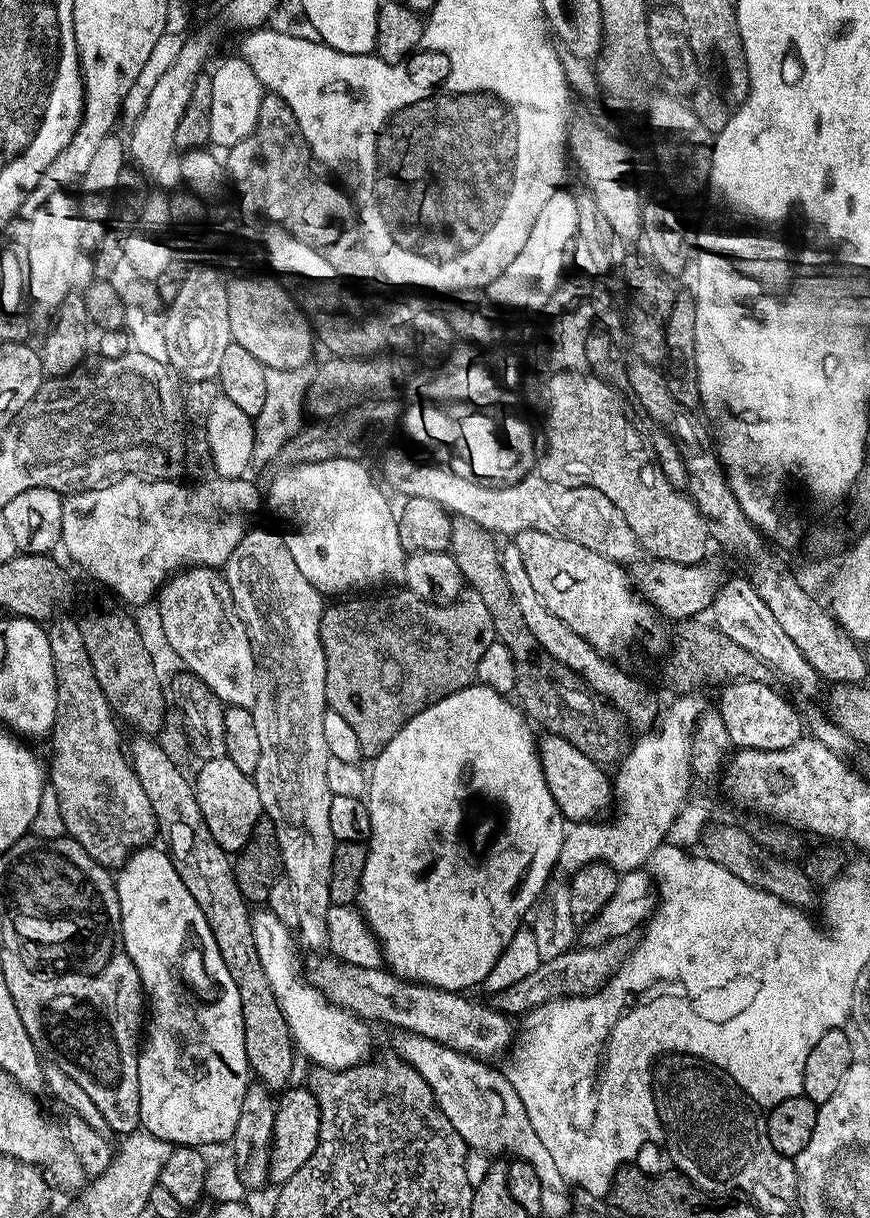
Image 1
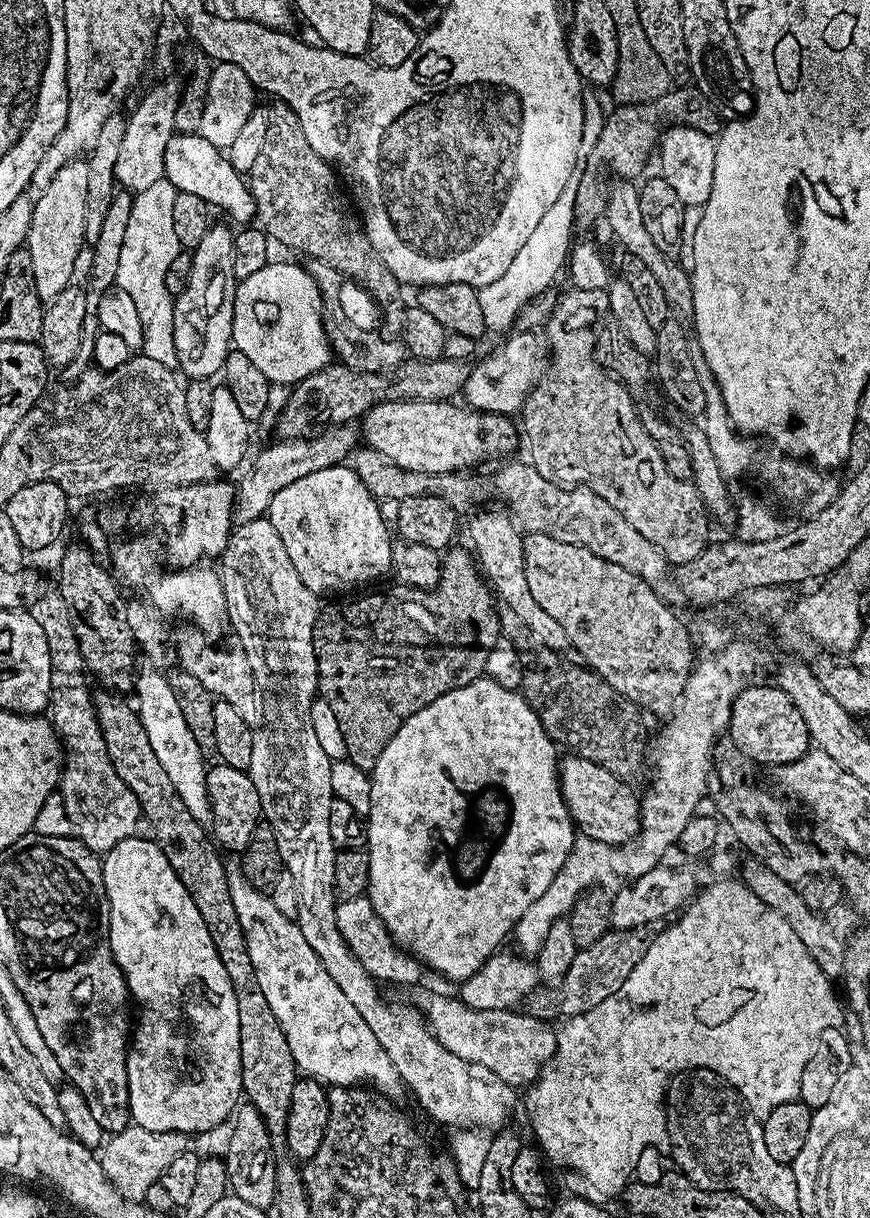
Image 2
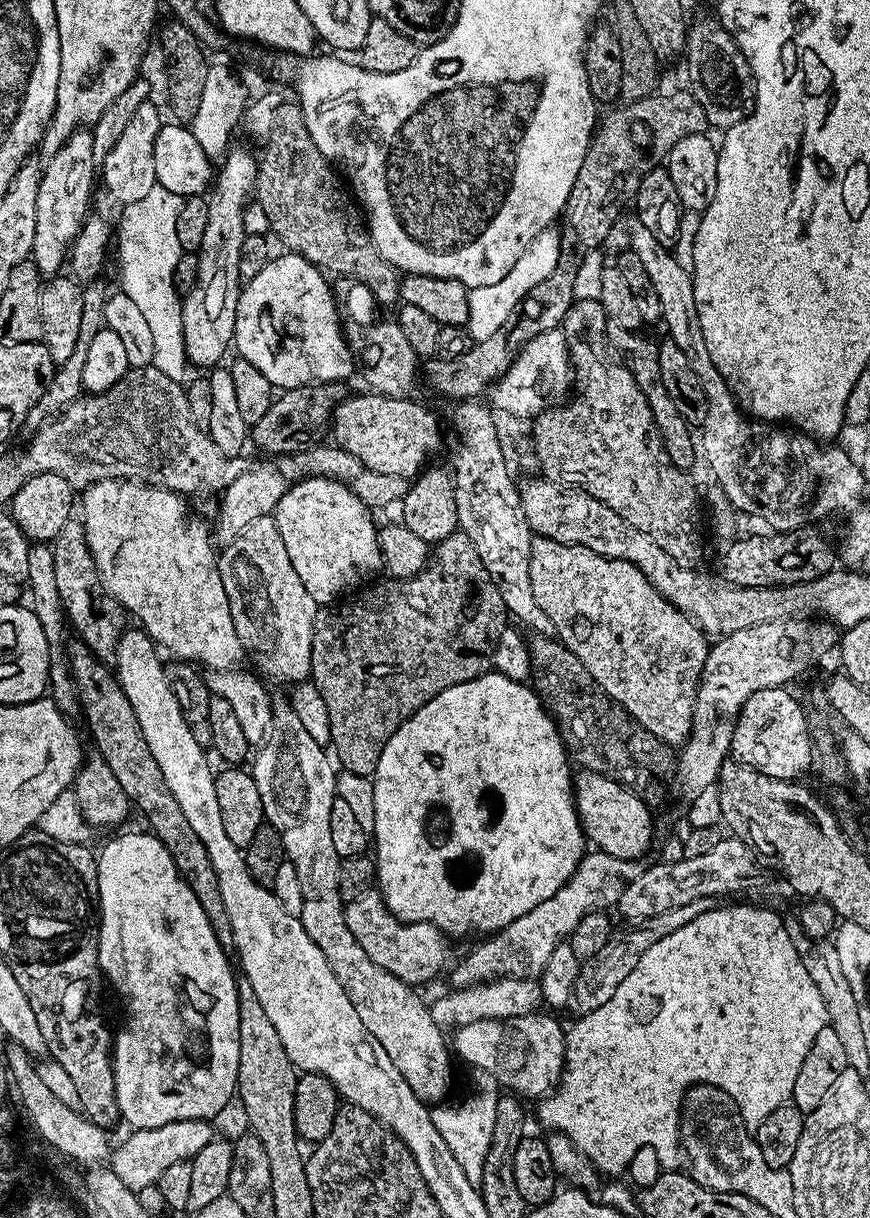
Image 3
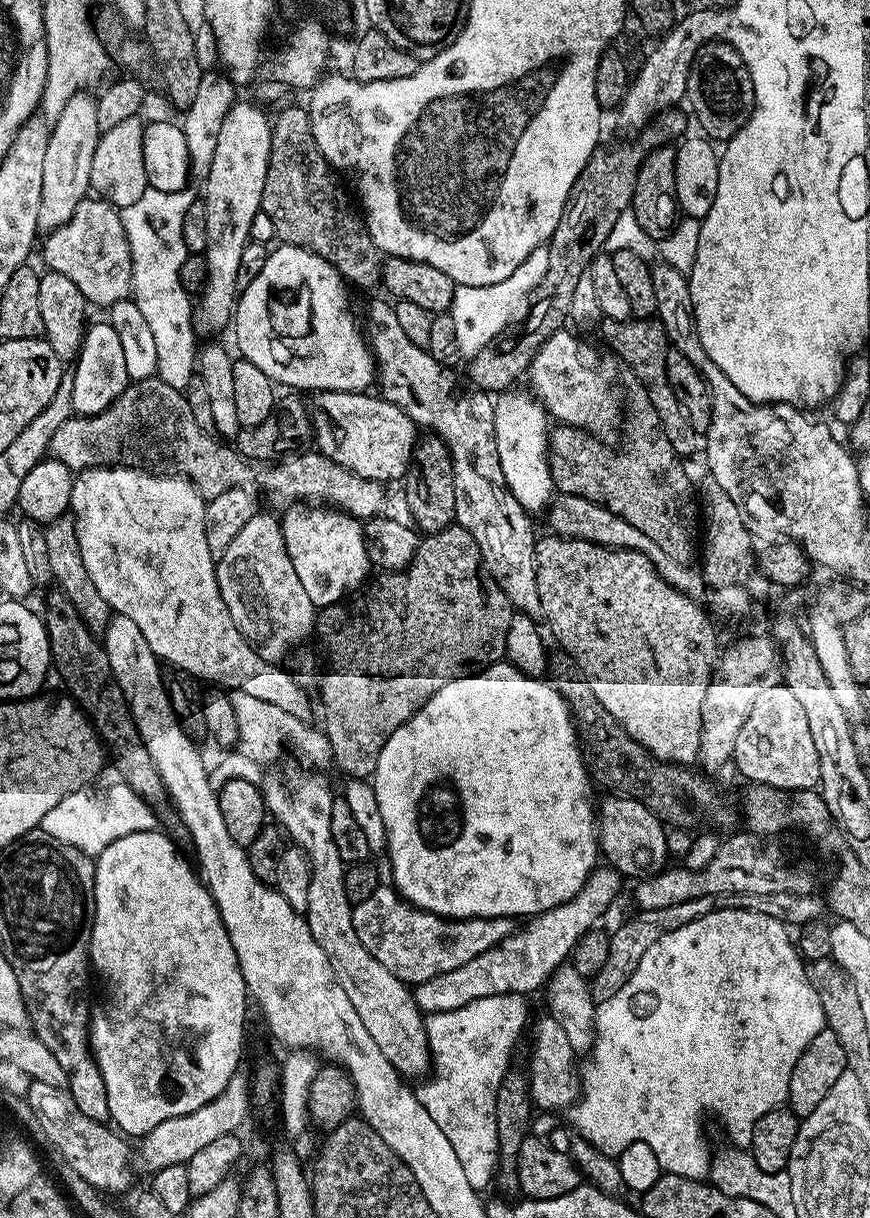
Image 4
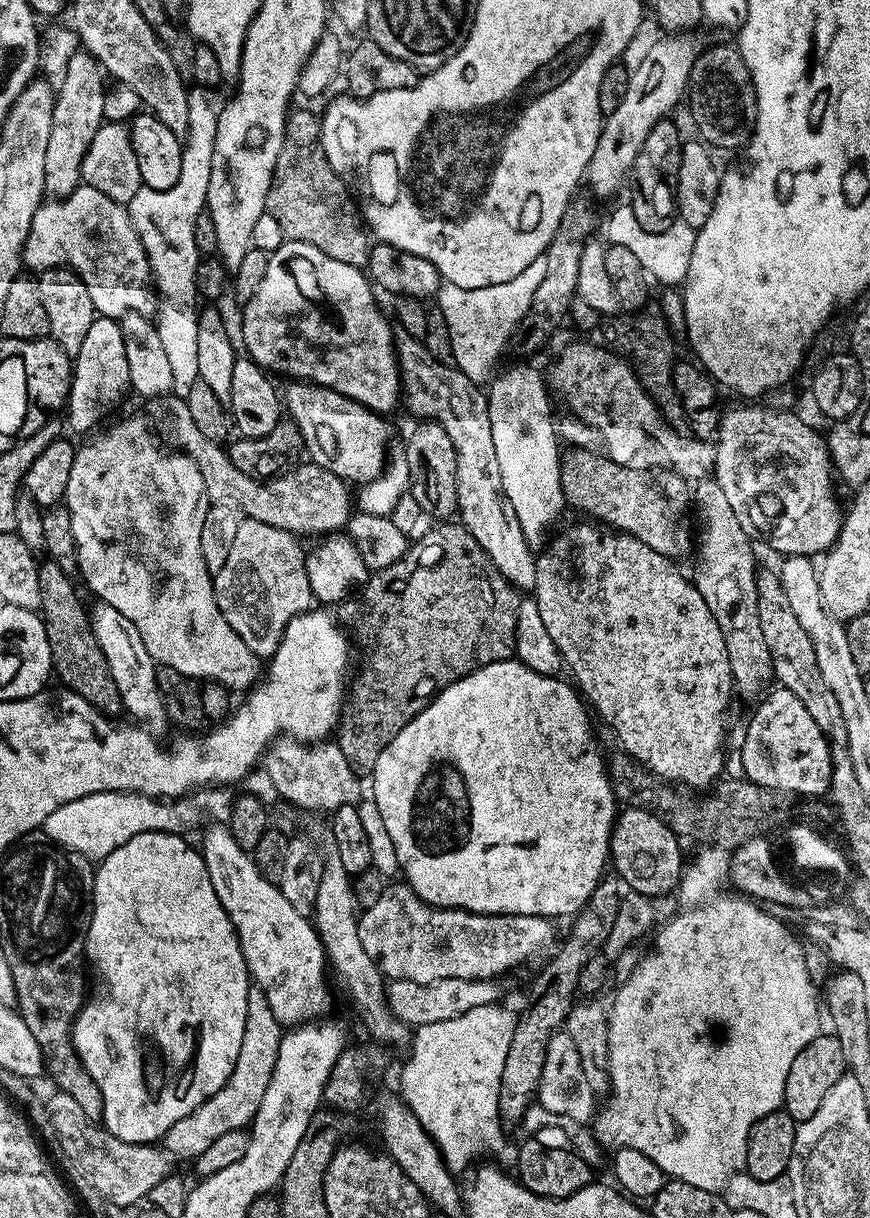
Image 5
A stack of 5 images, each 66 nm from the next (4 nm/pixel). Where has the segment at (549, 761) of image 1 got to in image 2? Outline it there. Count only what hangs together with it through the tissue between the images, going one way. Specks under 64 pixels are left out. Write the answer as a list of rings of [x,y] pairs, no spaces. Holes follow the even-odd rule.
[[[565,755],[559,761],[560,793],[573,825],[583,835],[607,844],[629,844],[640,833],[640,802],[631,783],[610,774],[610,770],[602,770],[602,766],[594,766],[581,756]]]

